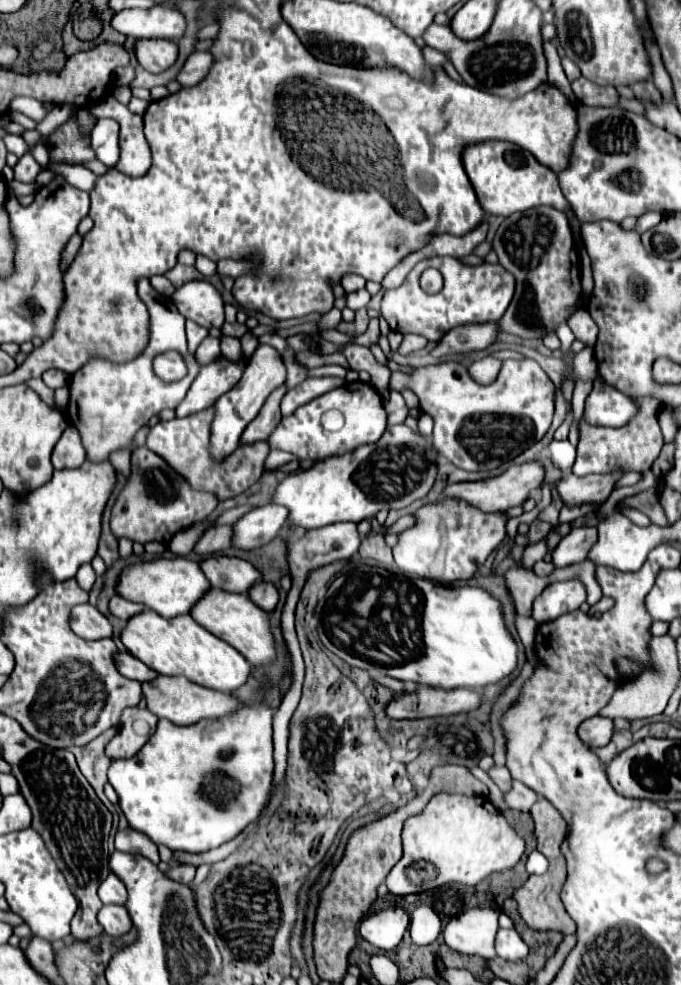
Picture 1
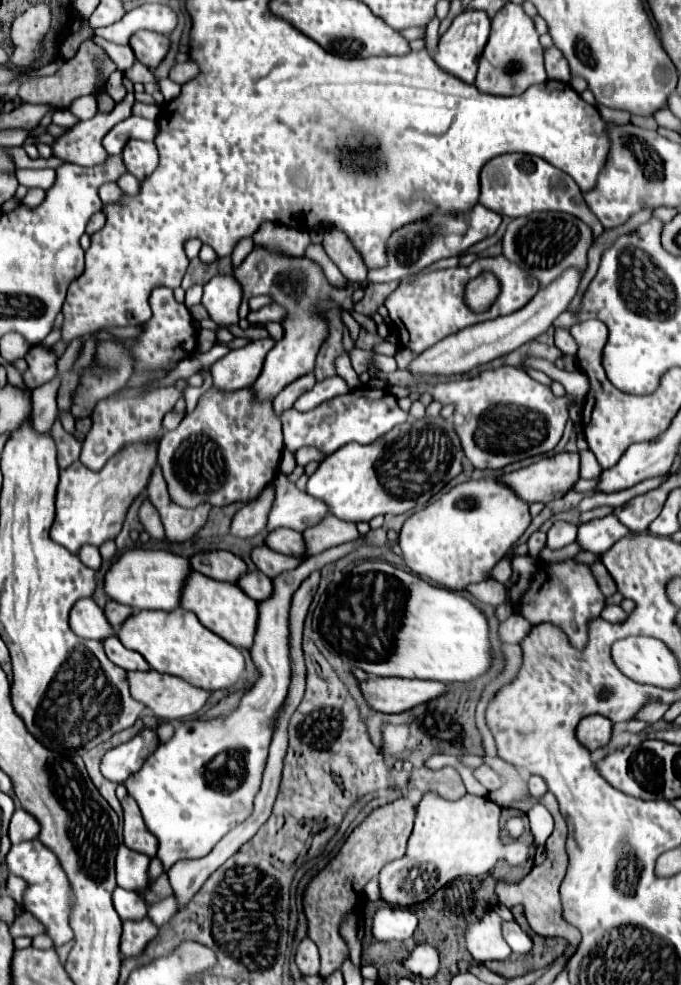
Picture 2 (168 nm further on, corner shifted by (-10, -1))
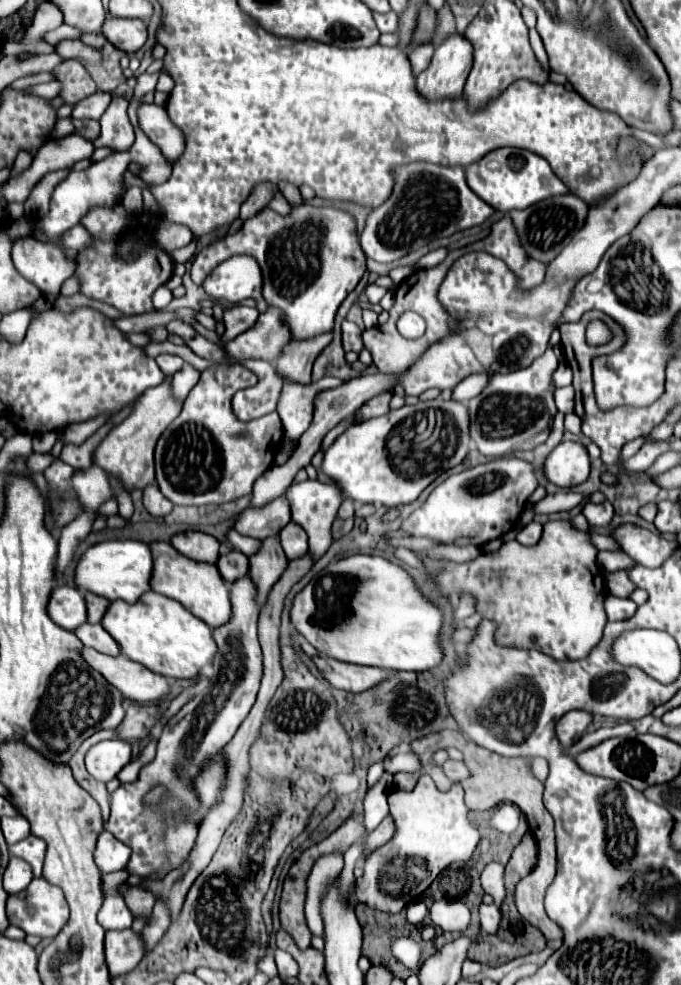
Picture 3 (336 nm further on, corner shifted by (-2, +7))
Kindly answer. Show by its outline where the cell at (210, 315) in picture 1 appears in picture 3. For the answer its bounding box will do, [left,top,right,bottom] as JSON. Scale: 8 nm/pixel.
[203,255,267,311]

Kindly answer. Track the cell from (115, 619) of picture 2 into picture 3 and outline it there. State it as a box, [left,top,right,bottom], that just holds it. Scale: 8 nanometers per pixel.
[85,593,111,623]

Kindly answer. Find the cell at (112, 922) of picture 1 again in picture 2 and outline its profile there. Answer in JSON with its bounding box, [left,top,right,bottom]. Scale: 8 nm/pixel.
[121,917,157,957]

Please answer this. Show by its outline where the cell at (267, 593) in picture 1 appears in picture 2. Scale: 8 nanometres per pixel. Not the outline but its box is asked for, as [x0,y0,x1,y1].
[237,571,273,601]

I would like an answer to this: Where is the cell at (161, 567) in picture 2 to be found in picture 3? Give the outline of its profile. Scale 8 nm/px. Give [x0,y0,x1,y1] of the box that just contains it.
[75,541,153,603]

